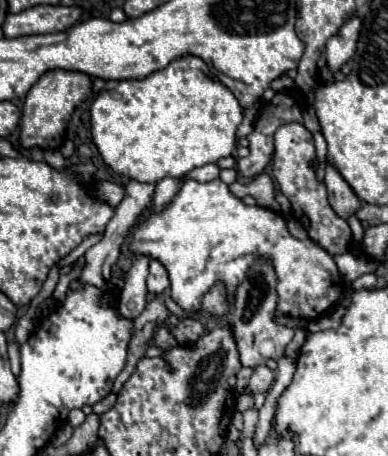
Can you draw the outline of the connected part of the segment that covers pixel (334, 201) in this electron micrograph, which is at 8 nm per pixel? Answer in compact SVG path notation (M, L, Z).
M327 164L325 170L325 184L329 194L329 204L341 218L349 218L361 208L361 200L357 198L357 194L353 194L353 188L341 178L341 174L331 164Z

